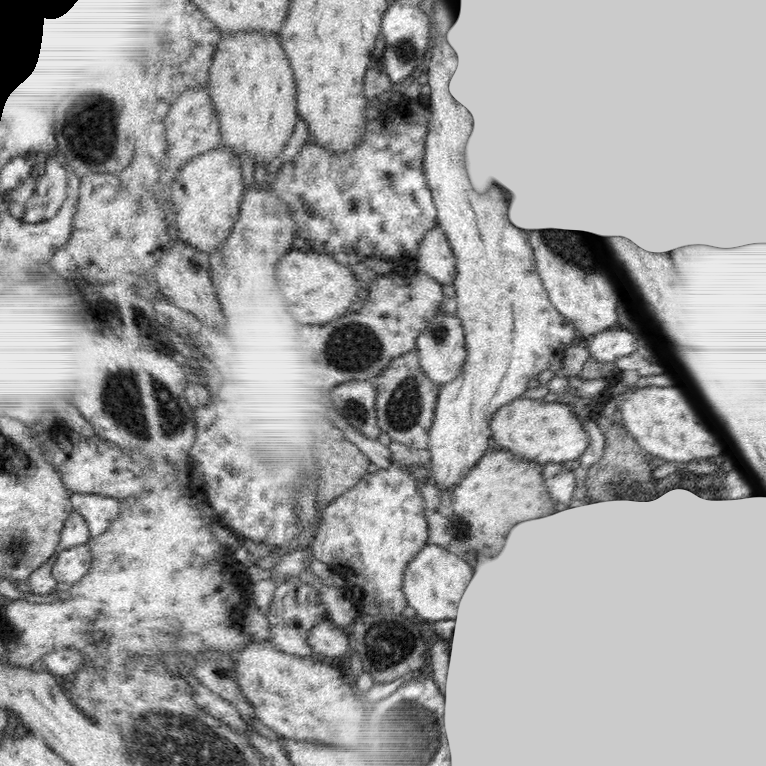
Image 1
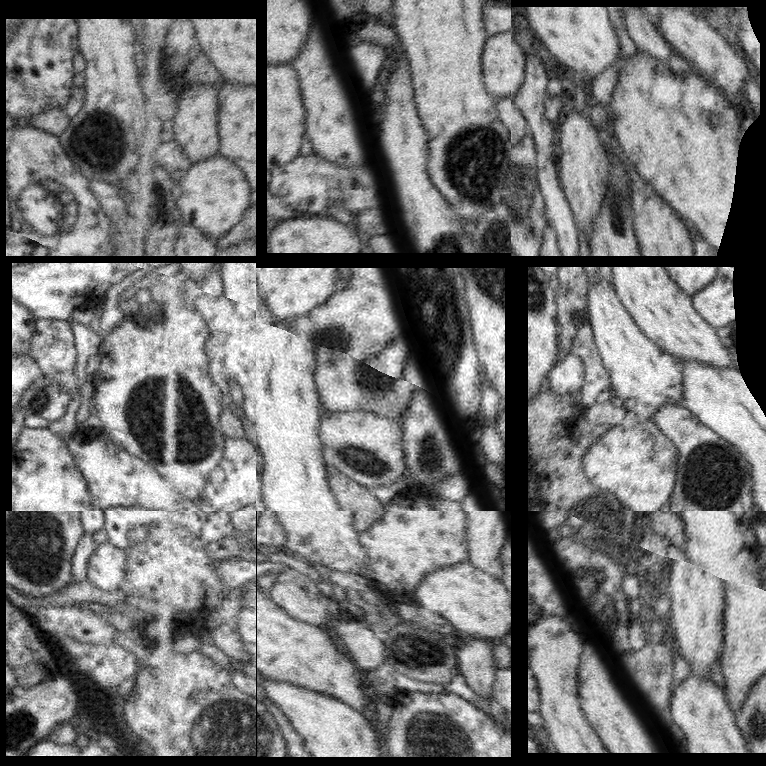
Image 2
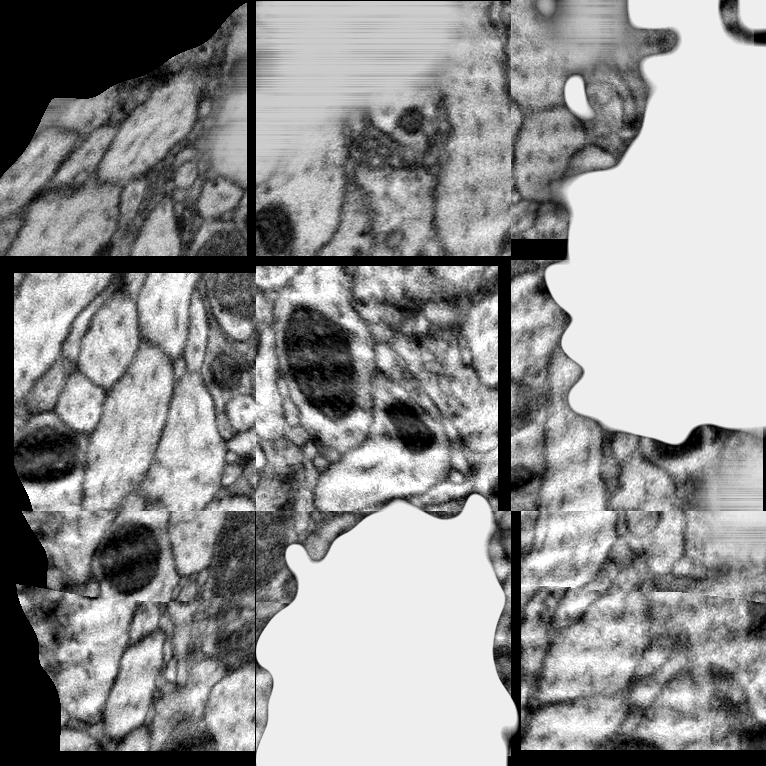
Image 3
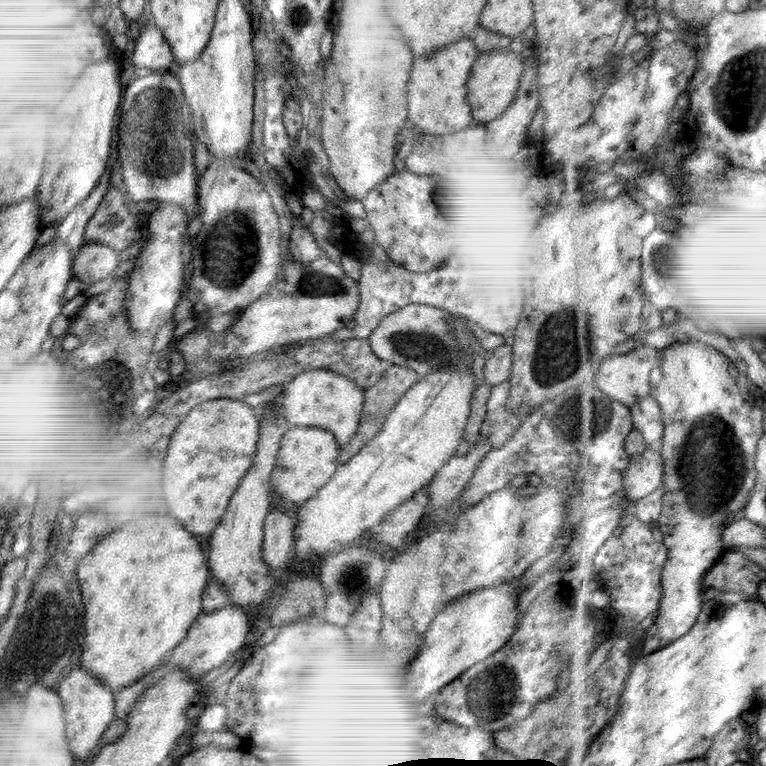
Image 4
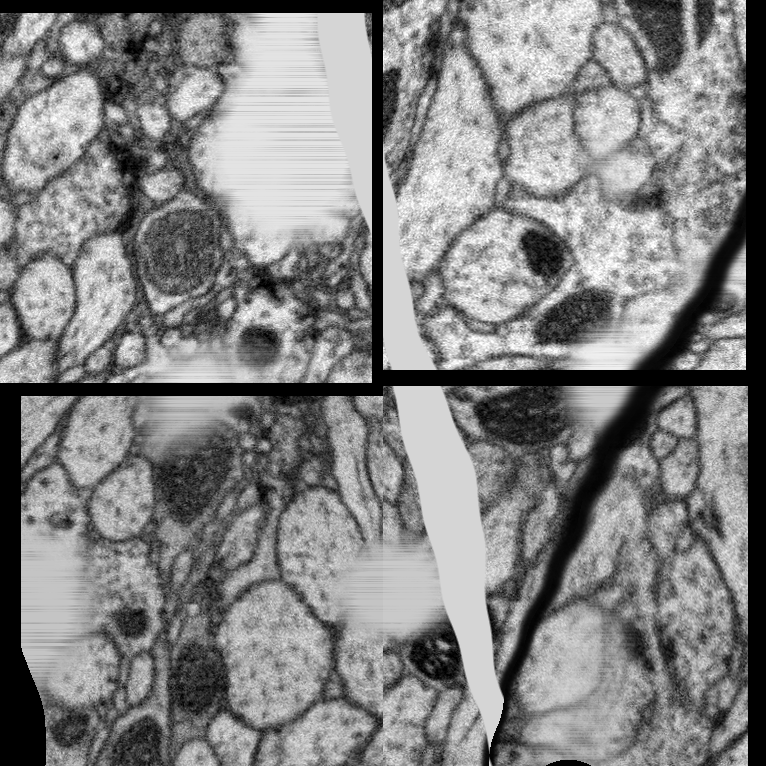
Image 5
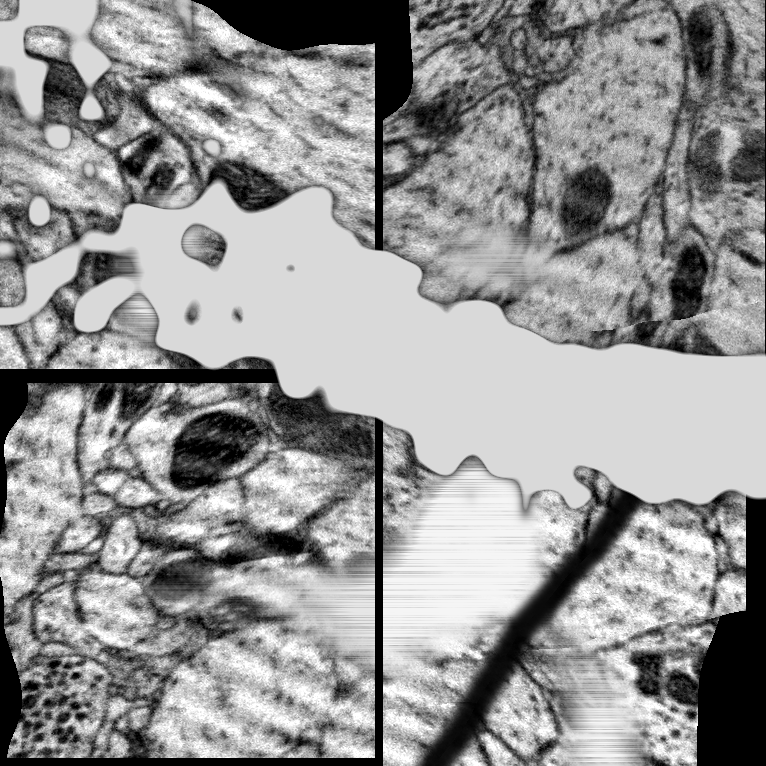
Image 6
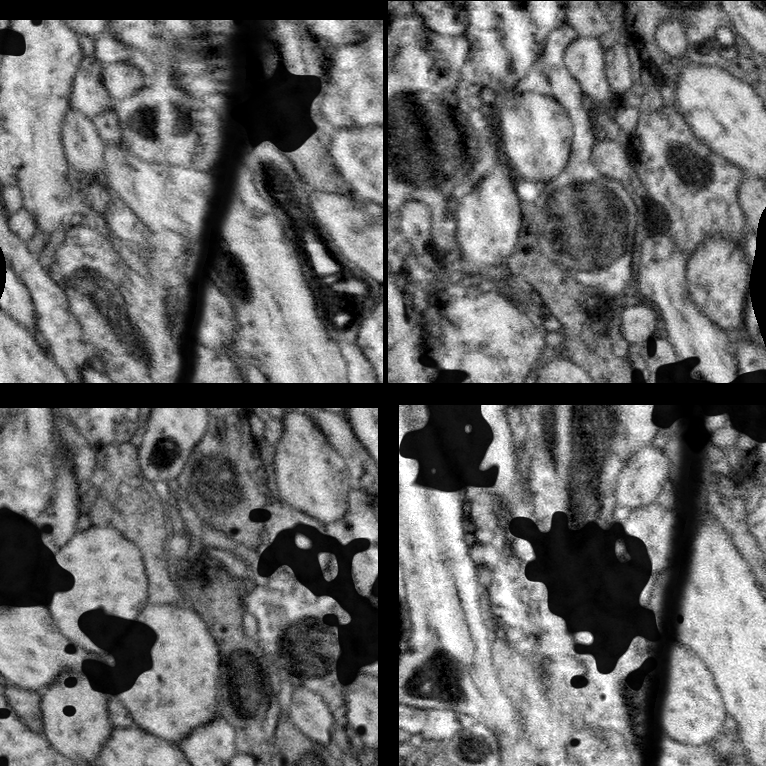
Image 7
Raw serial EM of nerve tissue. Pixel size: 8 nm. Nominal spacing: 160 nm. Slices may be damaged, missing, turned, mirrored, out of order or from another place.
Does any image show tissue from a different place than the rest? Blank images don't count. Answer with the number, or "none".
6

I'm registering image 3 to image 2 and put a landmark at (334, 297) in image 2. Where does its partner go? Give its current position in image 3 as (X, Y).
(478, 373)

